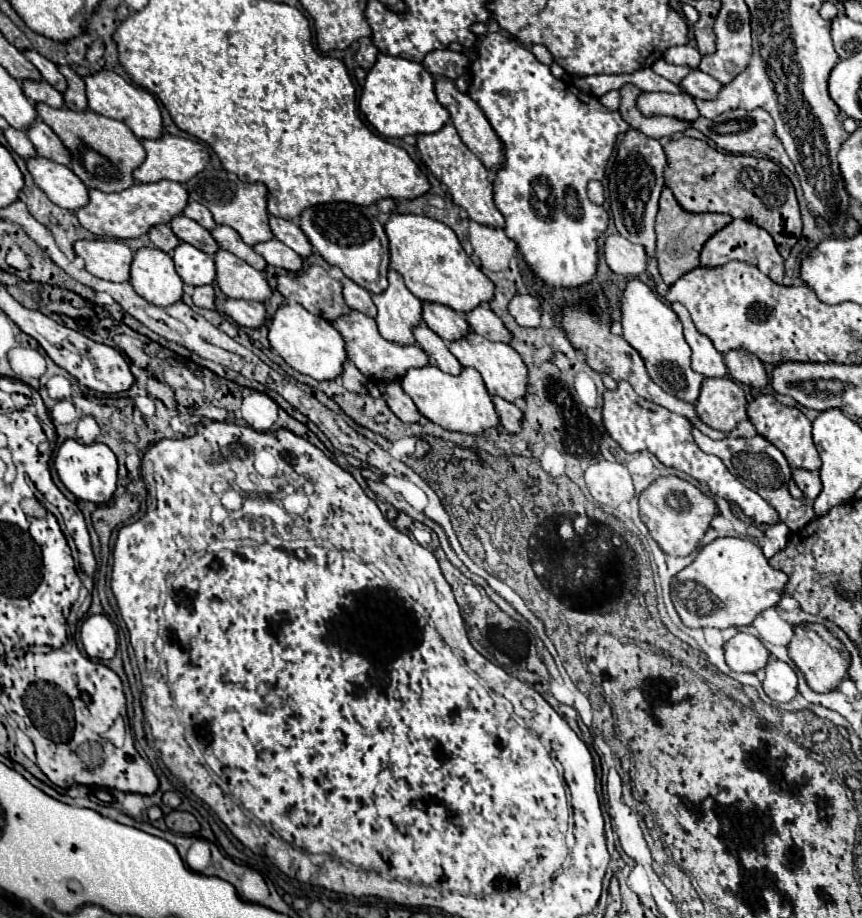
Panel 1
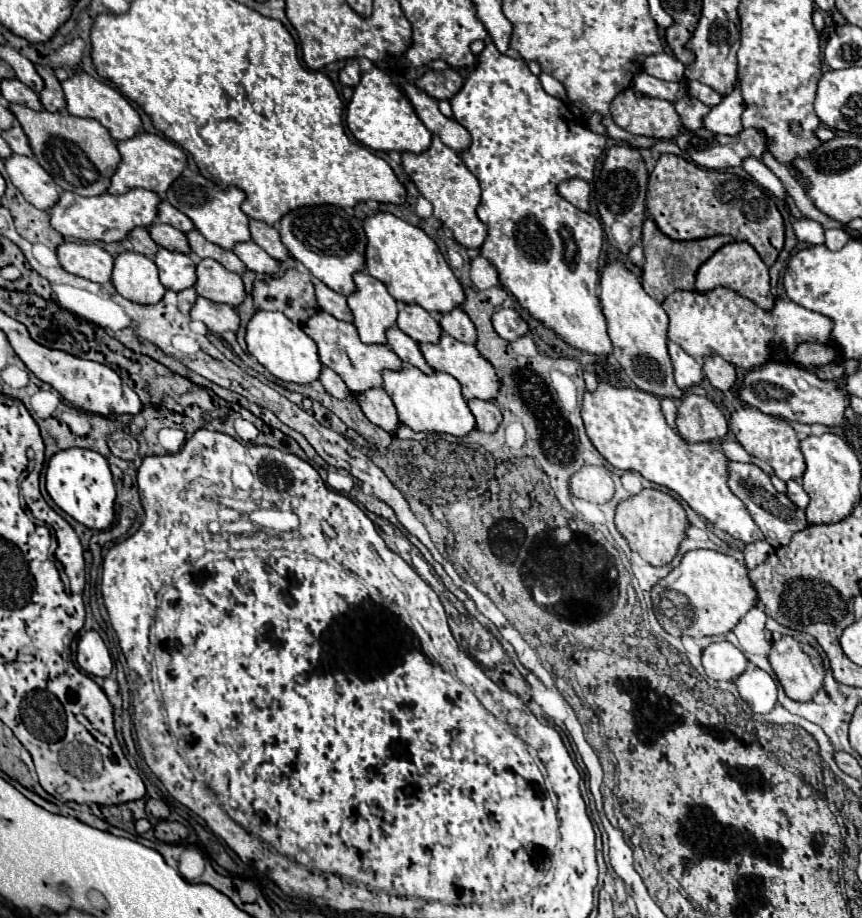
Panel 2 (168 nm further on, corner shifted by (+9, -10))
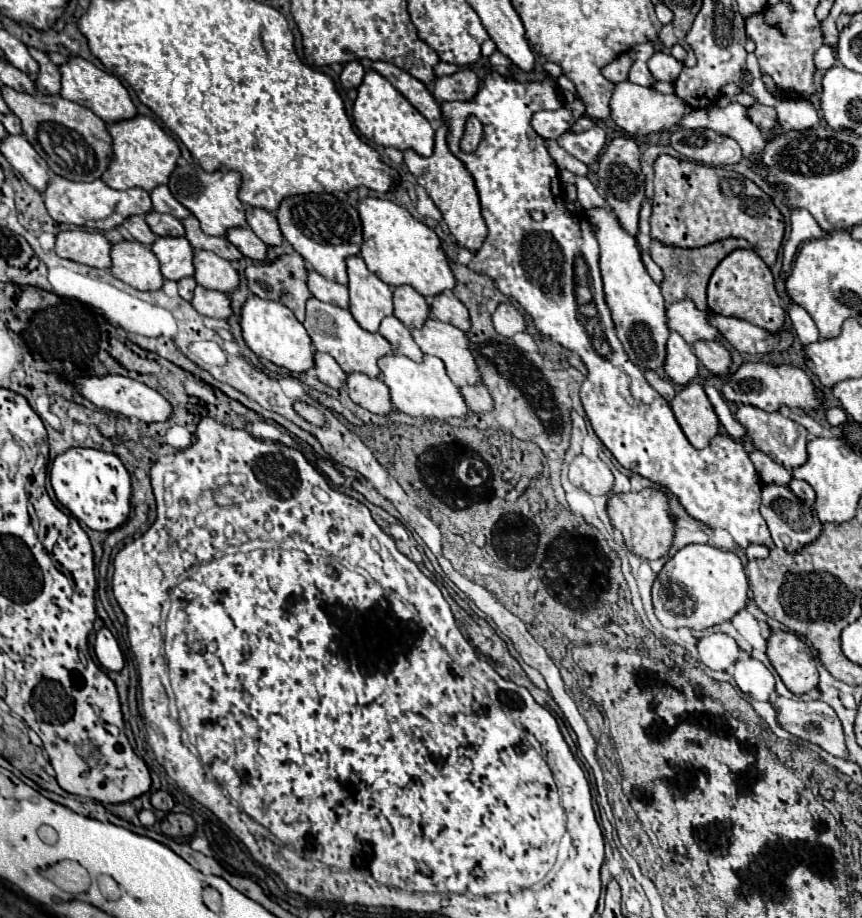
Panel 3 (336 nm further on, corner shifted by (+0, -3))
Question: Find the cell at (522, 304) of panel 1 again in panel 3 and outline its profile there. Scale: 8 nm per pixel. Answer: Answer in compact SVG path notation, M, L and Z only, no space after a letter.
M500 303L498 305L498 309L492 313L492 323L494 323L496 333L500 333L502 337L512 337L514 333L526 331L522 313L510 303Z

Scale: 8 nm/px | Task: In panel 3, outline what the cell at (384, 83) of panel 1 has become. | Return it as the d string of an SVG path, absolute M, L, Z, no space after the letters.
M366 71L362 85L357 88L357 97L352 111L354 126L370 143L382 147L394 147L400 151L412 149L422 157L432 155L434 147L434 129L428 119L420 115L404 95L400 95L382 75L376 71Z

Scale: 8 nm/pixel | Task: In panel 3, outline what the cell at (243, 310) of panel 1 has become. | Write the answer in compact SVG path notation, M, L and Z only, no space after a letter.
M196 285L194 289L194 297L192 297L192 307L206 317L216 317L216 319L228 319L232 315L230 309L230 299L220 293L220 291L212 291L212 289L204 289L200 285Z

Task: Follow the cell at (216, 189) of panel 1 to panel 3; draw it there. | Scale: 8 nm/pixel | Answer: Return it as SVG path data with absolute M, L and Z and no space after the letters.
M178 163L178 167L172 171L168 189L172 195L200 221L200 229L206 235L226 235L230 227L246 227L246 215L244 205L238 199L238 187L242 179L236 171L202 171L196 163Z

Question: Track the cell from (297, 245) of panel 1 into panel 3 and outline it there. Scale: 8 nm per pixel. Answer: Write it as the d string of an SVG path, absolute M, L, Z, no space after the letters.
M246 207L246 221L250 225L250 229L266 243L266 245L280 245L282 243L282 233L278 229L278 221L276 217L266 211L266 209L258 209L258 207Z

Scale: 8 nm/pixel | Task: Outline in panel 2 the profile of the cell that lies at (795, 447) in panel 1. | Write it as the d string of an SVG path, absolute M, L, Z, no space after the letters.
M739 408L731 414L729 428L735 434L735 438L739 440L739 444L753 458L769 464L773 468L773 474L779 476L781 480L785 480L785 482L799 480L805 474L805 460L803 460L803 454L799 448L799 438L787 420L771 416L771 414L763 414L757 408Z

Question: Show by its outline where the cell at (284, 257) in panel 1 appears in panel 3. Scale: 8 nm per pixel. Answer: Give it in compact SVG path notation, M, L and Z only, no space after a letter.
M232 227L226 231L226 239L244 255L254 261L266 259L266 245L248 227Z

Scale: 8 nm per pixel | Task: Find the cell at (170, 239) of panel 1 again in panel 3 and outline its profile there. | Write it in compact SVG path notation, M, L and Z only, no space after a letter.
M130 215L122 225L130 231L130 235L132 235L136 241L140 241L140 243L144 243L144 245L154 243L154 239L156 239L156 235L150 231L150 227L146 225L146 221L144 221L142 215Z

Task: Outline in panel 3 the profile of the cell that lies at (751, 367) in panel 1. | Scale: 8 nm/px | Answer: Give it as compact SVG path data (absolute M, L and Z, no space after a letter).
M696 341L692 345L692 349L694 349L694 355L698 357L698 361L710 373L714 373L714 375L728 373L732 359L730 359L728 349L722 343L718 343L718 341Z

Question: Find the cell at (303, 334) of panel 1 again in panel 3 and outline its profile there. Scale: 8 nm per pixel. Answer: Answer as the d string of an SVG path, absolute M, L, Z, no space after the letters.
M248 295L246 303L242 305L240 313L240 327L242 337L246 345L262 359L272 361L278 367L284 367L294 373L302 373L314 367L314 347L310 343L310 337L306 335L306 329L298 319L294 319L294 313L284 307L282 303L260 299L256 295Z

